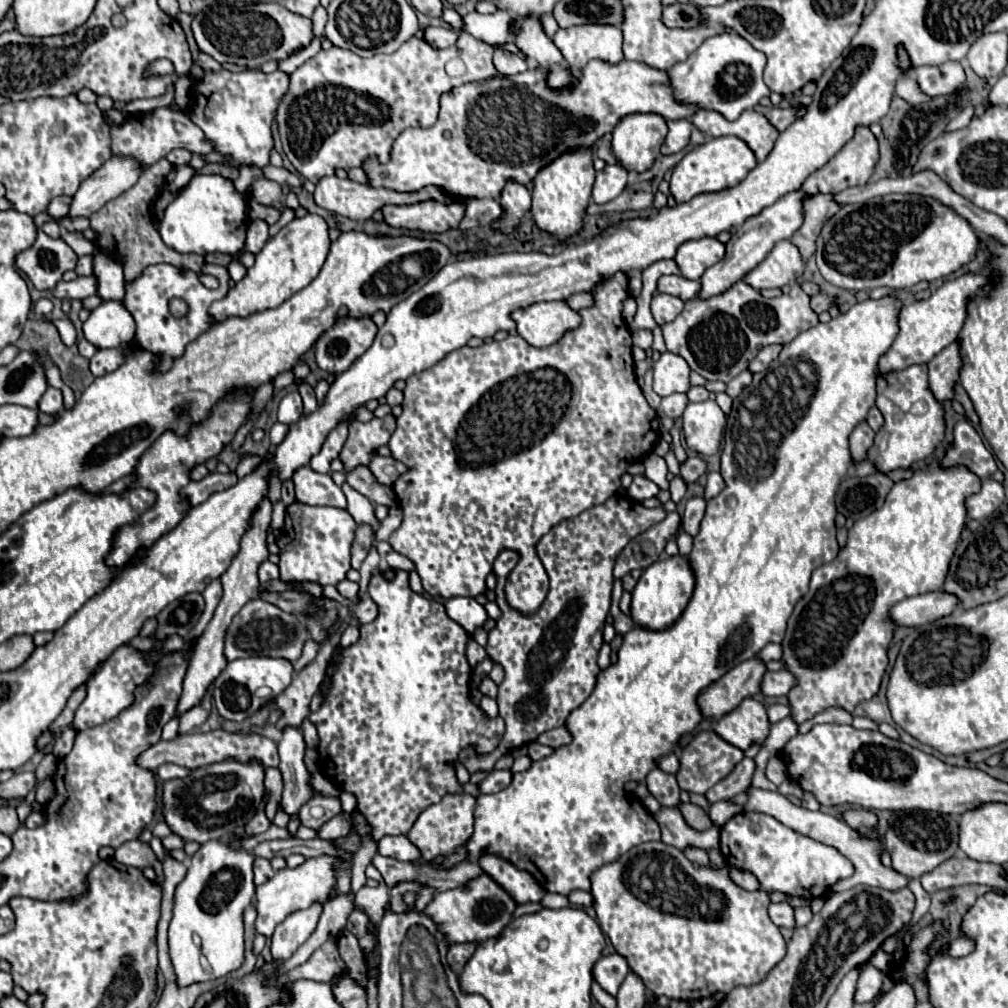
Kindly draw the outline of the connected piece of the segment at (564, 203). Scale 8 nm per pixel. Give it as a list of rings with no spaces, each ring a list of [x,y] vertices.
[[[581,149],[575,153],[561,155],[549,167],[541,169],[535,177],[533,187],[533,221],[541,231],[547,231],[559,241],[575,237],[583,229],[583,215],[591,201],[591,187],[595,181],[595,169],[591,161],[593,149]]]

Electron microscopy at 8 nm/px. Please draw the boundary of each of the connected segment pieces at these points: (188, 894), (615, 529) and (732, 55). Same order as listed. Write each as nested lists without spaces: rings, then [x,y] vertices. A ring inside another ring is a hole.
[[[237,829],[233,831],[231,837],[213,839],[201,845],[189,861],[185,879],[181,881],[181,885],[177,885],[173,919],[169,925],[169,953],[179,985],[219,979],[239,969],[243,963],[241,917],[243,917],[243,909],[251,903],[255,895],[255,883],[253,883],[255,855],[251,851],[231,847],[231,843],[243,839],[243,835],[245,835],[243,829]],[[211,889],[221,889],[221,893]]]
[[[613,495],[605,503],[583,511],[579,517],[553,527],[537,543],[537,553],[549,575],[549,593],[533,615],[523,615],[509,607],[503,587],[517,563],[517,553],[499,553],[493,571],[497,575],[497,605],[503,615],[489,633],[485,649],[493,663],[499,663],[505,669],[497,705],[507,729],[501,745],[493,753],[463,757],[463,765],[469,773],[491,771],[497,759],[511,753],[515,747],[533,743],[543,731],[561,727],[569,713],[591,695],[597,673],[601,671],[597,653],[603,645],[605,617],[609,615],[611,605],[615,559],[633,537],[663,521],[665,515],[663,505],[647,509],[629,497]]]
[[[729,31],[723,35],[715,35],[709,37],[701,43],[701,47],[697,51],[693,51],[689,55],[687,61],[673,65],[673,69],[667,69],[665,73],[669,75],[669,85],[673,89],[673,97],[677,103],[681,105],[695,105],[697,109],[713,109],[717,113],[721,113],[725,119],[735,121],[745,109],[753,109],[761,97],[769,95],[769,87],[763,83],[763,69],[765,69],[765,55],[757,49],[753,49],[743,37],[739,37],[737,33]],[[729,63],[743,63],[751,69],[751,87],[747,89],[747,93],[743,95],[731,95],[731,93],[723,93],[719,87],[719,73],[725,71],[725,65]]]

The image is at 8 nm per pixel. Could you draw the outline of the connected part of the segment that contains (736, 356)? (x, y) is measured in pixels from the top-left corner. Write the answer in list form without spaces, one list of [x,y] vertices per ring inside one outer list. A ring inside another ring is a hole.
[[[737,281],[733,289],[709,299],[691,299],[675,321],[663,325],[663,339],[669,353],[683,357],[691,371],[699,373],[707,381],[731,381],[735,375],[747,369],[749,361],[767,345],[787,345],[799,333],[815,327],[817,313],[809,305],[811,297],[799,287],[791,285],[791,293],[765,299],[759,291],[743,281]]]

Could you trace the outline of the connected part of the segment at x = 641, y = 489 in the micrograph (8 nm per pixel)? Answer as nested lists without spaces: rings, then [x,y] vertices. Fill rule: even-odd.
[[[635,475],[633,477],[633,485],[629,487],[629,495],[637,501],[643,501],[643,499],[649,499],[649,497],[655,497],[659,493],[659,487],[645,479],[645,475]]]

